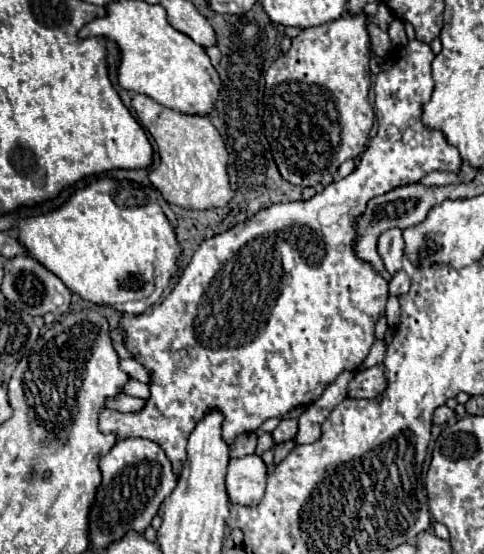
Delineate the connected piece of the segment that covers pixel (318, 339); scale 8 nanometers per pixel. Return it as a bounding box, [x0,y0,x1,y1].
[100,40,462,474]

